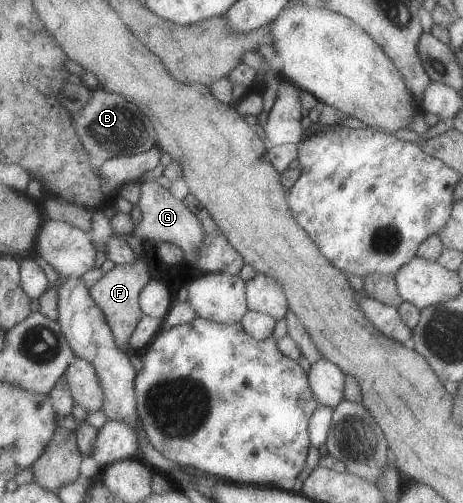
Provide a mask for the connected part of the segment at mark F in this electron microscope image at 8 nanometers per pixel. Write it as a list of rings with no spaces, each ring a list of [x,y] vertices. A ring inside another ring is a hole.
[[[128,235],[126,240],[135,249],[135,263],[129,265],[115,265],[115,267],[103,274],[103,277],[91,287],[91,297],[95,299],[97,305],[104,310],[108,317],[109,325],[112,326],[113,333],[117,339],[117,345],[121,345],[122,349],[132,351],[131,348],[126,348],[125,345],[130,345],[137,326],[140,324],[141,319],[145,316],[141,307],[140,293],[147,287],[151,281],[151,271],[147,267],[147,259],[145,258],[145,251],[143,250],[143,239]]]

